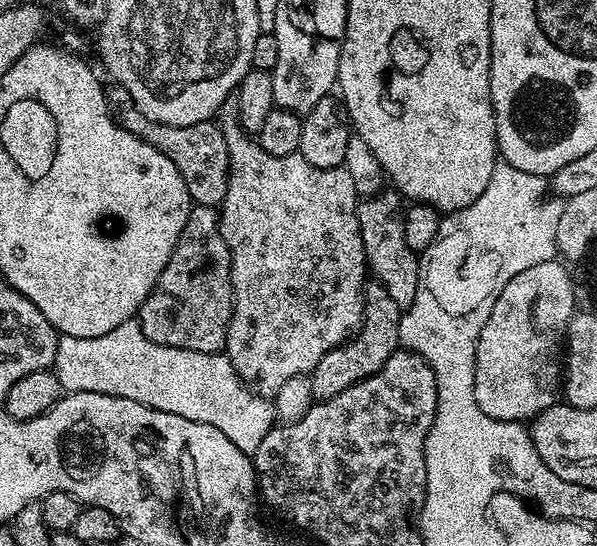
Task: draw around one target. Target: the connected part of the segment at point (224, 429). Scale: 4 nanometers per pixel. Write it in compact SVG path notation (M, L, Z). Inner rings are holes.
M137 321L119 325L119 329L111 329L111 333L103 337L60 336L57 340L57 352L52 370L57 380L61 382L62 392L90 391L91 393L118 395L127 397L131 401L139 401L163 413L175 413L191 421L203 421L207 425L215 425L219 433L224 433L243 454L250 457L255 453L255 449L259 449L263 437L267 437L267 433L275 425L272 402L266 396L257 394L252 387L245 386L239 373L235 373L228 355L199 353L159 345L145 336L140 322Z

